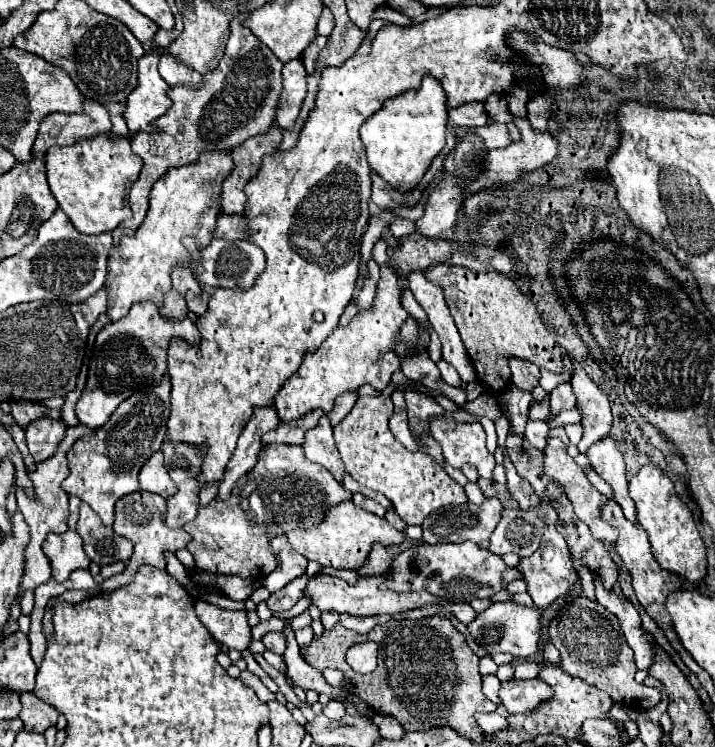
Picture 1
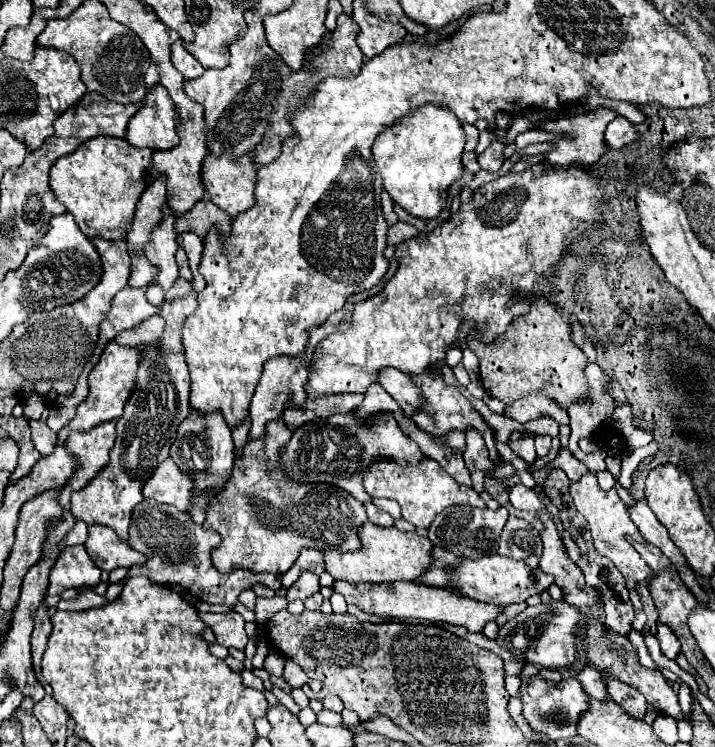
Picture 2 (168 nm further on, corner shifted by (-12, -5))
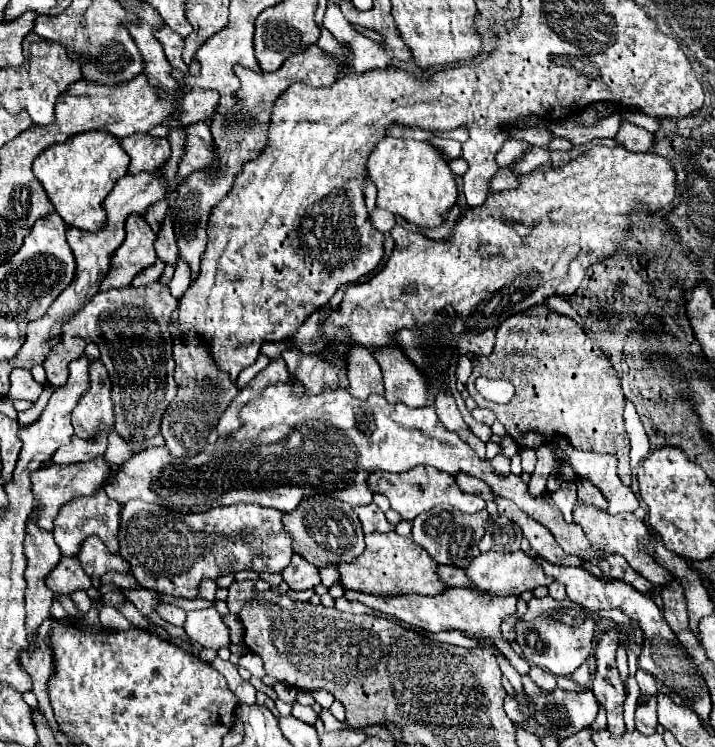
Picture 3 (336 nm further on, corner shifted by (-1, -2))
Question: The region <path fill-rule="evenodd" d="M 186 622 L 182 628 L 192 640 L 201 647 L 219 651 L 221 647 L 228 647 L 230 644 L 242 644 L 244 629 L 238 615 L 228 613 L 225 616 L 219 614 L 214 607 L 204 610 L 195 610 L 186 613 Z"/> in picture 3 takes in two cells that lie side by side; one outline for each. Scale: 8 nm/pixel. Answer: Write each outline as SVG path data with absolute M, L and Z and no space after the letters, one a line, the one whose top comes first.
M214 607L190 611L186 616L182 628L201 647L219 651L219 648L232 644L229 625Z
M228 613L224 616L224 621L229 625L230 629L230 640L232 644L242 644L244 629L241 619L238 615Z

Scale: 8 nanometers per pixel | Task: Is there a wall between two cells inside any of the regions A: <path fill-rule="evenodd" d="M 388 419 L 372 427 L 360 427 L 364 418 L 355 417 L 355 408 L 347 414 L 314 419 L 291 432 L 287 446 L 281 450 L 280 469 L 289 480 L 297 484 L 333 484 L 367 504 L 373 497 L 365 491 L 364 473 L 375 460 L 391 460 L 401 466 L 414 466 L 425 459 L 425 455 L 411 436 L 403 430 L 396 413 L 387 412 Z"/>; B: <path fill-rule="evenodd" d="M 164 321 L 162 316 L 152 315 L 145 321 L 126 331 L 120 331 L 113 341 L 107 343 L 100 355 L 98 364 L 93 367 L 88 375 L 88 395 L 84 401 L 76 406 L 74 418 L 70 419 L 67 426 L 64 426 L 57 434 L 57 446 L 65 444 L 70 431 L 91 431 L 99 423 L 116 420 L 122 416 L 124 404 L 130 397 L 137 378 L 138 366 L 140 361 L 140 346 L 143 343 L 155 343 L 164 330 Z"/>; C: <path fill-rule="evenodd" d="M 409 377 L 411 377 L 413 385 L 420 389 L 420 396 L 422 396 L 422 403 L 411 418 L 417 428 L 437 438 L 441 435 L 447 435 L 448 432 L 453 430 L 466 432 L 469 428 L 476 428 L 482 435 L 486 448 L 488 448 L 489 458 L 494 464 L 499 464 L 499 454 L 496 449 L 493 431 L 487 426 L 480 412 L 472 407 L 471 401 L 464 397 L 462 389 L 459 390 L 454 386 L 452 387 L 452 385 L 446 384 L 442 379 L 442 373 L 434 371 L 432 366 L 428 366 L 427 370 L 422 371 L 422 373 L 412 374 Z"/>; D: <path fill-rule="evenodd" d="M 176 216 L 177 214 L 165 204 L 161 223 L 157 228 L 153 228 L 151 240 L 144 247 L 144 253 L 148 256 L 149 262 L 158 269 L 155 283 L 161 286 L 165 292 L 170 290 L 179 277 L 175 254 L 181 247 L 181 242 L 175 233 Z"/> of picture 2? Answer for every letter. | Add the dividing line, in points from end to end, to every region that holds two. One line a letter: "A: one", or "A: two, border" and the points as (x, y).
A: one
B: two, border (112, 341), (118, 344), (139, 347)
C: one
D: one

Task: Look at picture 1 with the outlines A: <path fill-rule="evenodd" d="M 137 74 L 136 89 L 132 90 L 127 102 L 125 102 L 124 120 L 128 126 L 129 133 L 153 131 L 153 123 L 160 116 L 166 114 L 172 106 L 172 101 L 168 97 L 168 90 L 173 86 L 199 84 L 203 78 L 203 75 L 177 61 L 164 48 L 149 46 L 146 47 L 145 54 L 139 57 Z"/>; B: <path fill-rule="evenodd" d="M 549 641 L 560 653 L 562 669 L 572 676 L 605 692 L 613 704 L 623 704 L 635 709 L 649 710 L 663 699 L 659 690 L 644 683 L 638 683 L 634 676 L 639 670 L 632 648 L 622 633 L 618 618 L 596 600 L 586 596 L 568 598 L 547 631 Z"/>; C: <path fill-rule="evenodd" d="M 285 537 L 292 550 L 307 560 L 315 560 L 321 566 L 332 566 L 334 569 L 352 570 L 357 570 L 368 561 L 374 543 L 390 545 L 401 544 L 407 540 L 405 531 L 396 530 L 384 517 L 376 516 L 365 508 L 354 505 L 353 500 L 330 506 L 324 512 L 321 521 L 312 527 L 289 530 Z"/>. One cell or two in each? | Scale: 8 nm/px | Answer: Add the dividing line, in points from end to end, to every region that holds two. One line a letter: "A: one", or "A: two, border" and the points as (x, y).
A: two, border (166, 53), (159, 59), (157, 70), (159, 75), (171, 86)
B: one
C: one

